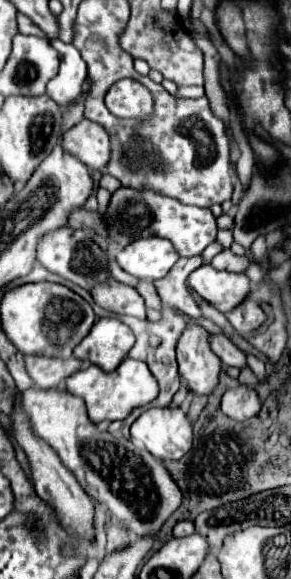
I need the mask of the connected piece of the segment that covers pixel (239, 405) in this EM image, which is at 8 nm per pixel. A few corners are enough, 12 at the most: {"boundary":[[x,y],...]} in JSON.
{"boundary":[[242,385],[222,395],[222,413],[246,421],[260,411],[254,389]]}

